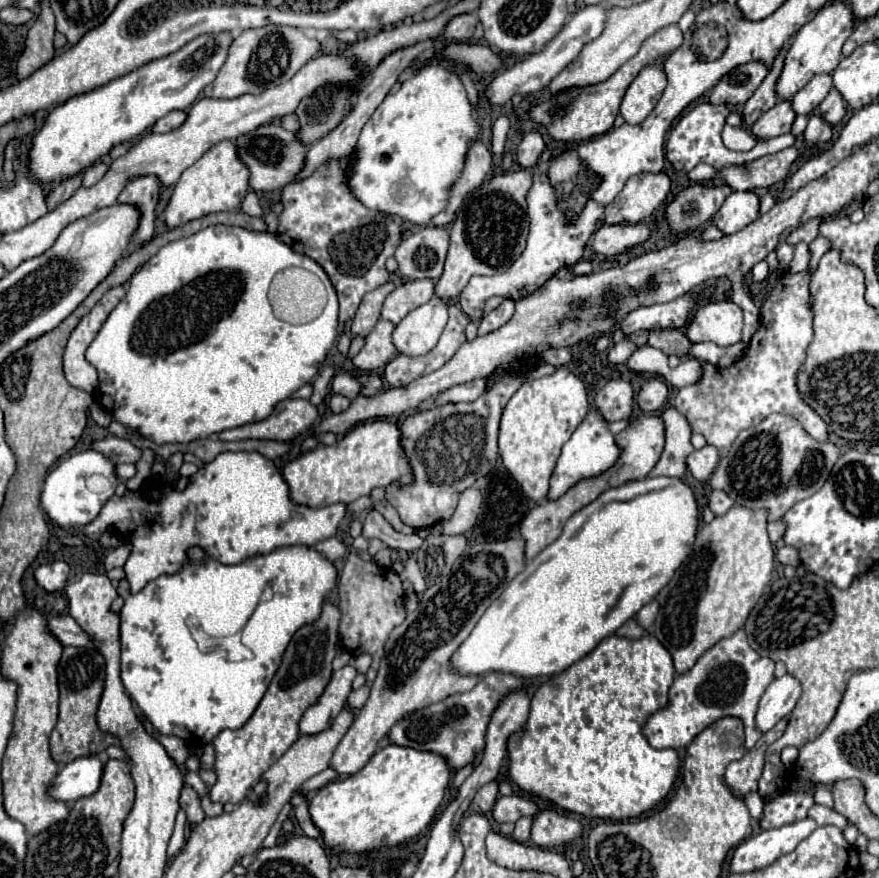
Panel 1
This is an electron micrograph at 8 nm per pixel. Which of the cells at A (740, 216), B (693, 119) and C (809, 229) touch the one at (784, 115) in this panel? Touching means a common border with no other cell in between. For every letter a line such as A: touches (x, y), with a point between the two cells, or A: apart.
A: apart
B: touches (774, 136)
C: apart

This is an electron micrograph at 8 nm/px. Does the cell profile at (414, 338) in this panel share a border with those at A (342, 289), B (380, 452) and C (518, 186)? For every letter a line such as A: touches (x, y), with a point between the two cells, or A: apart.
A: apart
B: apart
C: touches (441, 299)

